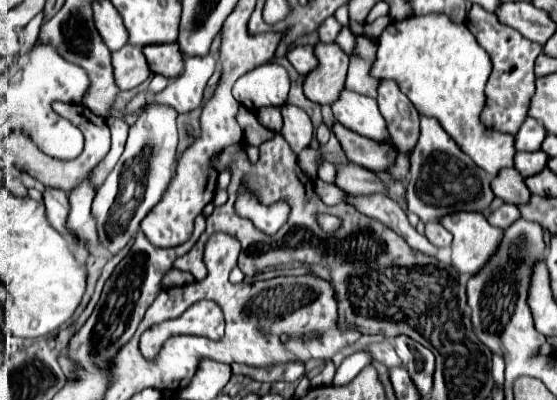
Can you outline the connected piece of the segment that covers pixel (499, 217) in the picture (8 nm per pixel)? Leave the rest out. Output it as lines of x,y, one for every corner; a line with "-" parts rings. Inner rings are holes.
509,203
501,205
497,211
493,211
489,215
489,223
495,225
495,227
501,227
501,229
507,229
517,219
521,219
521,213
519,213
519,209
515,205
509,205

